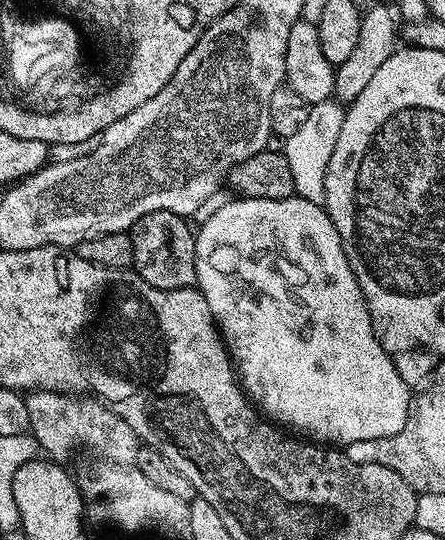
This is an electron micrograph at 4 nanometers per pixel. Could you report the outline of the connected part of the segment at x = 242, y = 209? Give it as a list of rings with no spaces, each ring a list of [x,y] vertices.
[[[244,196],[236,199],[236,202],[235,199],[228,200],[221,208],[217,208],[217,212],[198,227],[195,235],[195,280],[198,290],[203,293],[209,304],[211,315],[215,318],[216,326],[219,327],[219,333],[223,336],[223,344],[231,355],[244,394],[268,419],[274,420],[288,431],[298,432],[319,444],[338,444],[345,448],[357,440],[381,440],[389,436],[397,436],[397,432],[405,428],[413,390],[405,384],[405,380],[401,380],[393,360],[377,340],[367,301],[361,292],[361,284],[357,284],[357,276],[353,276],[353,268],[349,268],[349,260],[345,256],[341,236],[337,228],[333,228],[330,214],[323,206],[298,196],[285,200]]]

